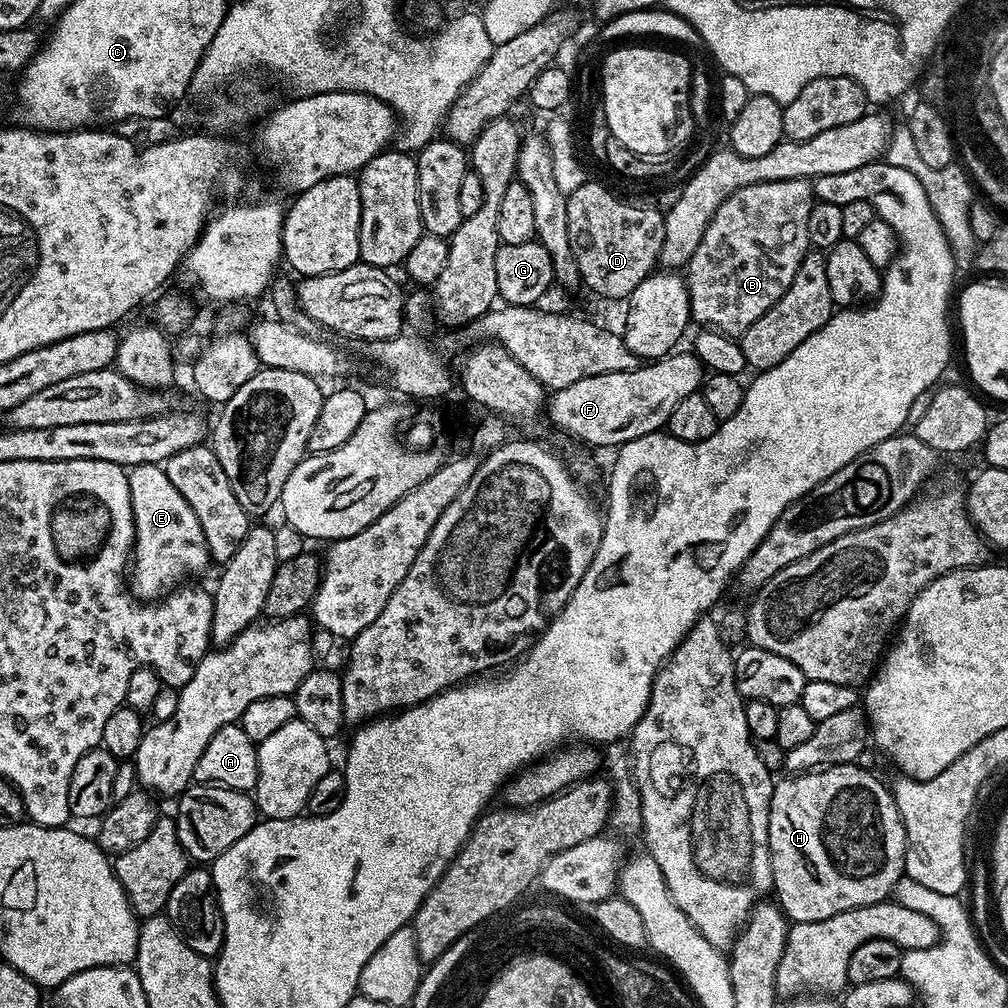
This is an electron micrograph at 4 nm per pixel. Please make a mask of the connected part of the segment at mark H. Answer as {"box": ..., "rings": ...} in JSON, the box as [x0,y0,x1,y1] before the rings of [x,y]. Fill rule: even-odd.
{"box":[768,763,908,922],"rings":[[[859,763],[839,764],[829,768],[817,768],[814,772],[785,775],[785,780],[775,781],[770,806],[768,807],[768,849],[772,859],[772,887],[774,900],[785,917],[792,922],[822,922],[822,918],[834,918],[834,914],[842,914],[846,910],[854,910],[858,906],[870,906],[880,900],[889,899],[901,876],[905,875],[904,855],[908,849],[908,839],[900,811],[893,798],[889,785],[884,785],[876,776],[871,776]]]}

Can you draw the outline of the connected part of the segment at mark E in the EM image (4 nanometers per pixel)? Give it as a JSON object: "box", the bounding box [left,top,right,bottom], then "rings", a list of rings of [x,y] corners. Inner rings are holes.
{"box":[126,464,210,602],"rings":[[[143,464],[128,472],[130,488],[130,506],[132,521],[136,531],[136,539],[132,545],[130,557],[130,575],[126,584],[131,595],[141,602],[156,602],[168,595],[169,592],[181,587],[187,576],[196,576],[207,564],[210,564],[206,534],[202,534],[202,526],[198,526],[198,518],[194,518],[194,510],[178,494],[174,482],[166,478],[163,467],[159,464]]]}

